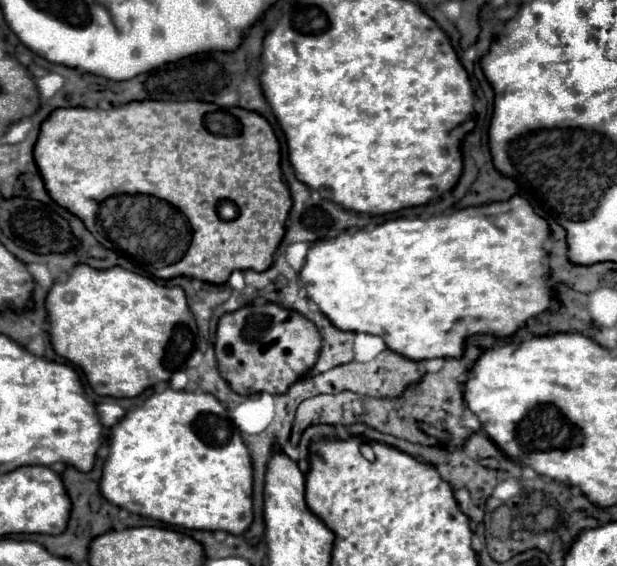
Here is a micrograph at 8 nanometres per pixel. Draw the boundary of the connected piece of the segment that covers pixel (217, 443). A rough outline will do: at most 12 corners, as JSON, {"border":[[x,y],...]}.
{"border":[[166,388],[108,432],[98,488],[242,534],[250,454],[208,392]]}

